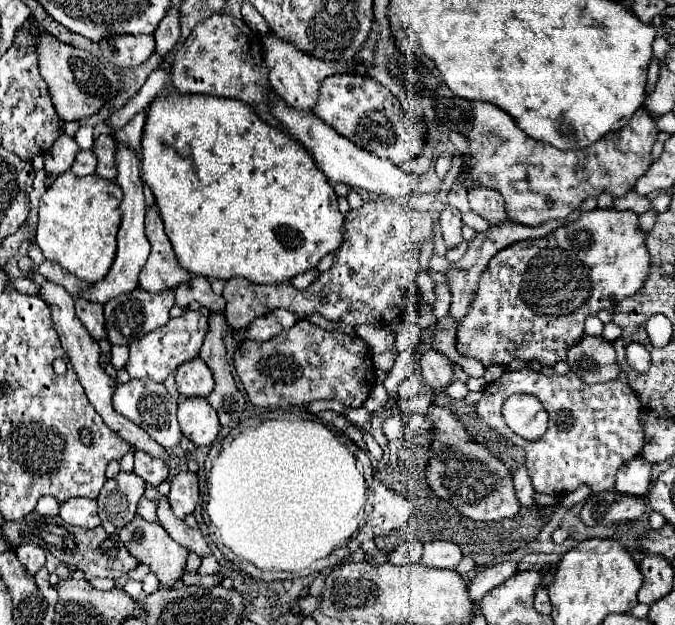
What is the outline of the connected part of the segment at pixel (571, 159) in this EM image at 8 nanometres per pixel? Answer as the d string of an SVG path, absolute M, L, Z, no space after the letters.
M477 101L477 103L473 103L473 113L475 113L475 121L473 121L473 129L469 133L469 153L463 157L463 167L467 167L469 171L465 171L463 177L475 177L475 185L485 185L485 187L497 189L505 199L507 217L511 221L523 223L523 225L539 225L545 219L565 221L567 215L573 213L587 197L597 197L603 191L611 193L613 197L627 195L635 187L637 179L653 163L651 149L653 149L653 143L657 141L657 133L659 133L659 127L649 117L649 113L645 109L639 109L633 115L633 119L629 119L629 123L619 133L609 133L609 135L601 137L597 143L593 143L585 149L579 149L579 151L559 151L547 143L529 139L513 123L513 119L509 115L505 115L505 111L501 111L499 107Z

